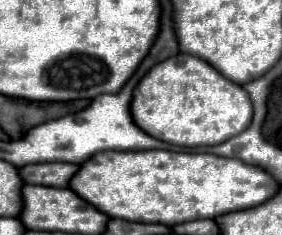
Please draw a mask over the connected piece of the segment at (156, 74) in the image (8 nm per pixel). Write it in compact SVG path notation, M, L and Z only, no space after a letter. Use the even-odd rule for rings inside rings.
M183 52L153 66L145 74L133 92L131 114L135 124L149 136L193 148L215 146L241 134L253 120L253 104L239 84L213 70L209 62Z

